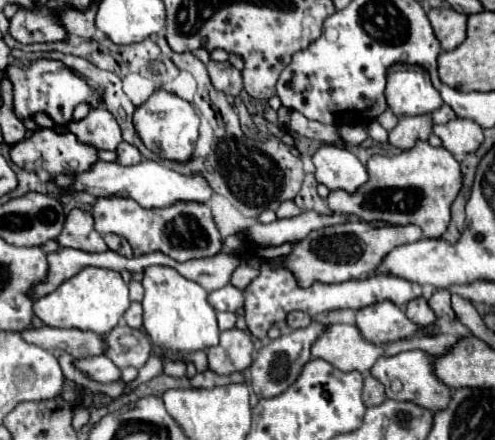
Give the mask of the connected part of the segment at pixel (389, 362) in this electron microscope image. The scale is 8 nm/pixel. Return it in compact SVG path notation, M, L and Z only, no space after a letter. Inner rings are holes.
M405 351L405 353L393 355L393 357L379 357L379 361L371 367L371 375L387 387L387 397L391 397L395 401L411 401L423 409L429 409L431 413L447 409L447 405L451 401L451 387L447 387L435 375L435 357L431 357L425 351ZM393 377L403 383L401 393L391 393L389 385L391 385Z

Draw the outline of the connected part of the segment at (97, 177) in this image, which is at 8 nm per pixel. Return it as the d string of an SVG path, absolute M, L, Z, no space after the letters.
M145 159L145 161L141 161L137 165L131 165L131 167L125 167L125 165L119 165L119 163L97 161L89 171L77 175L73 187L77 191L87 191L93 197L109 197L109 195L129 197L145 209L171 207L177 201L205 203L213 195L213 189L209 187L209 183L205 181L205 177L201 173L183 175L183 173L177 173L177 171L165 167L157 161L151 161L151 159Z

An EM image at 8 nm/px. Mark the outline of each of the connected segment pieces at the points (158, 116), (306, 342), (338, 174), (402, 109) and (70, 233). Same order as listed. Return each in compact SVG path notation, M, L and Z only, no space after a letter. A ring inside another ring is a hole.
M157 89L143 105L135 109L133 123L145 147L151 149L161 159L187 161L193 157L193 149L199 137L199 115L189 101L177 97L175 93Z
M313 321L309 327L305 329L293 329L285 335L281 335L275 341L269 341L265 347L259 349L255 361L251 363L249 371L251 371L251 387L259 397L275 397L279 393L283 393L289 385L295 383L295 379L299 377L303 365L311 359L309 347L313 345L313 341L321 335L321 331L325 329L325 325Z
M321 145L313 157L315 179L333 189L355 193L367 181L365 165L343 145Z
M401 69L401 71L389 71L387 73L387 87L385 87L385 99L389 109L401 117L401 115L425 115L425 113L433 113L435 109L439 109L443 105L443 99L439 95L439 91L431 85L431 79L427 75L427 71L423 69Z
M73 209L67 215L65 227L61 235L57 237L57 241L61 247L73 247L73 249L81 249L87 253L101 253L109 249L103 237L95 231L91 213L81 211L81 209Z

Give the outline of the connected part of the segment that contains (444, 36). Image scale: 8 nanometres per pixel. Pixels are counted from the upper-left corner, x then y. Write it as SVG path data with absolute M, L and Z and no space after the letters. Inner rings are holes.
M431 9L429 21L443 51L451 51L465 41L467 15L457 13L453 9Z

